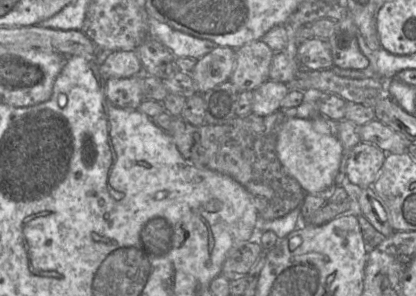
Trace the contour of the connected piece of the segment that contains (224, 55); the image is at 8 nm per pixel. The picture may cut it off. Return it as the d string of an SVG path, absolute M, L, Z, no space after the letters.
M216 46L199 58L192 70L197 94L204 94L215 86L228 81L235 67L235 50Z

